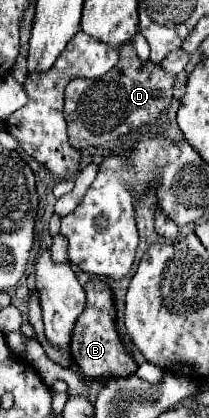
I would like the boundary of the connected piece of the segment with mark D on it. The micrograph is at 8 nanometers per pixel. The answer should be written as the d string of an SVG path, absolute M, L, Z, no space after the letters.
M124 45L120 61L114 69L98 79L76 79L66 87L64 115L68 121L68 141L74 147L98 147L120 135L130 133L138 125L152 123L172 101L174 81L160 65L140 61L132 45Z

